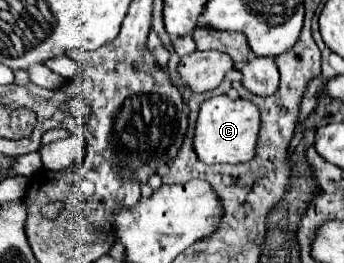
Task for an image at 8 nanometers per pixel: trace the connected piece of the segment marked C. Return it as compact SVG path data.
M213 96L203 102L199 110L199 120L195 128L195 152L205 164L241 164L255 156L255 146L259 138L261 114L251 100Z

